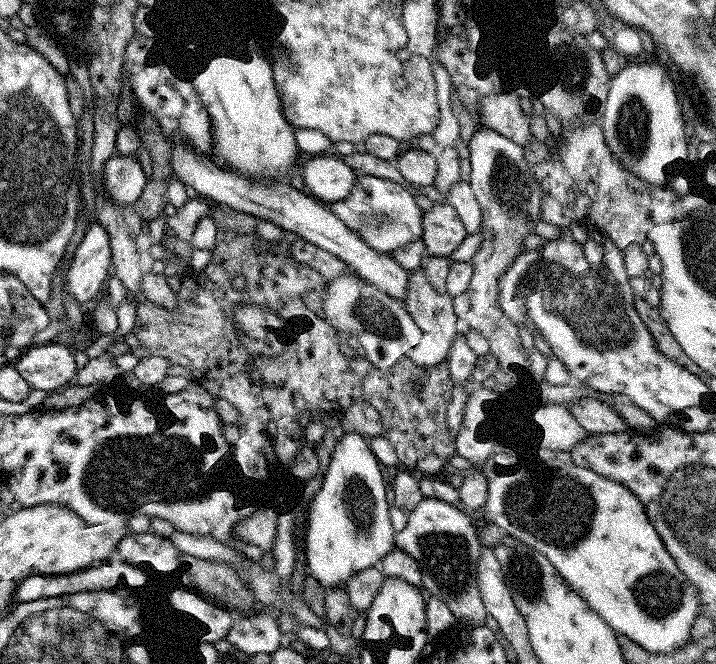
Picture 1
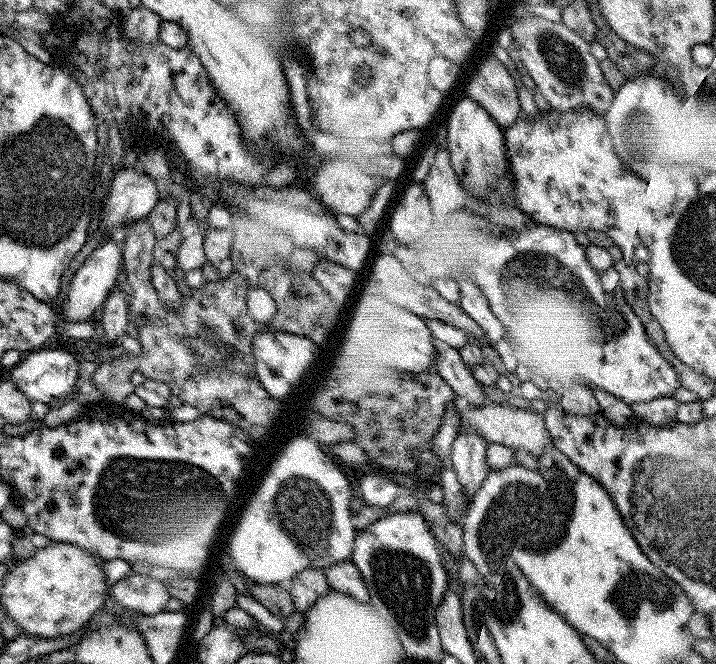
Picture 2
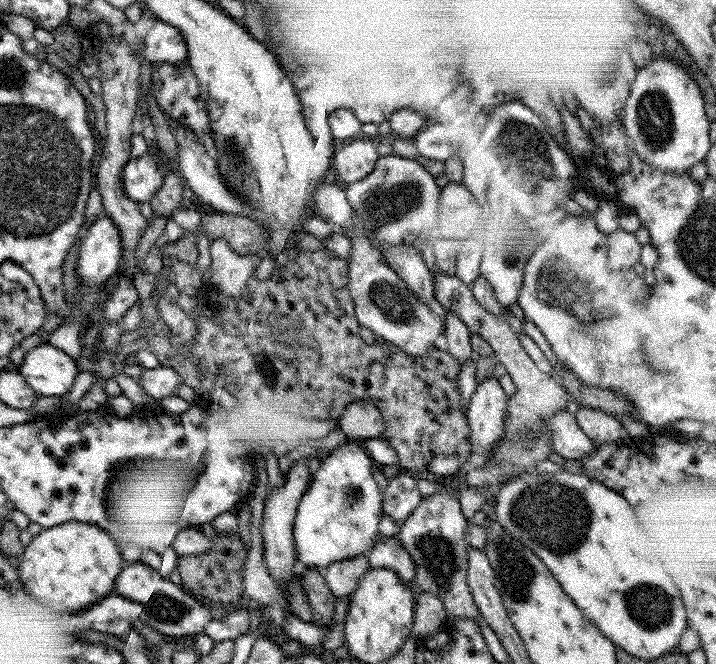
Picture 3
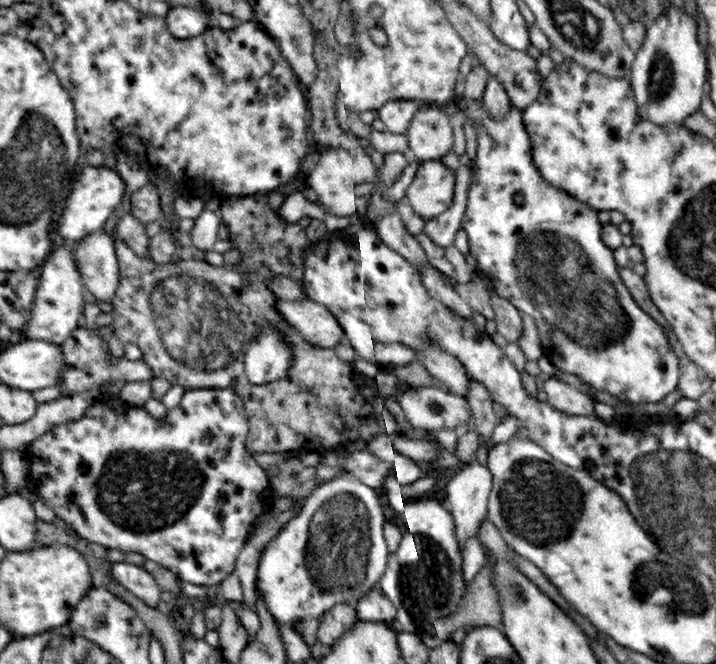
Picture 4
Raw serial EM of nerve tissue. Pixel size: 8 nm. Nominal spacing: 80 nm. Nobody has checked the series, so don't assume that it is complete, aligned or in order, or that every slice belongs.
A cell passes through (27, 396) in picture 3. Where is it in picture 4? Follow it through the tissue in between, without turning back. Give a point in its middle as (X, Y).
(15, 407)

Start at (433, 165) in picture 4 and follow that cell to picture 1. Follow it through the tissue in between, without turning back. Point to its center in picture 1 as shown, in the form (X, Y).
(444, 231)

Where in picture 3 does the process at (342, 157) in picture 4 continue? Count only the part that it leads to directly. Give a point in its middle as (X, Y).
(356, 161)

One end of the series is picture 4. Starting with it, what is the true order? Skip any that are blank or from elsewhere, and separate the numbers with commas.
4, 2, 1, 3

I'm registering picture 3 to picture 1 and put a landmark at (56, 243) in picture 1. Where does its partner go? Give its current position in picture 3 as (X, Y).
(58, 235)

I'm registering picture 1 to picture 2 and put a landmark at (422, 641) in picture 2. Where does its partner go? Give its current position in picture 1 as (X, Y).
(468, 609)

